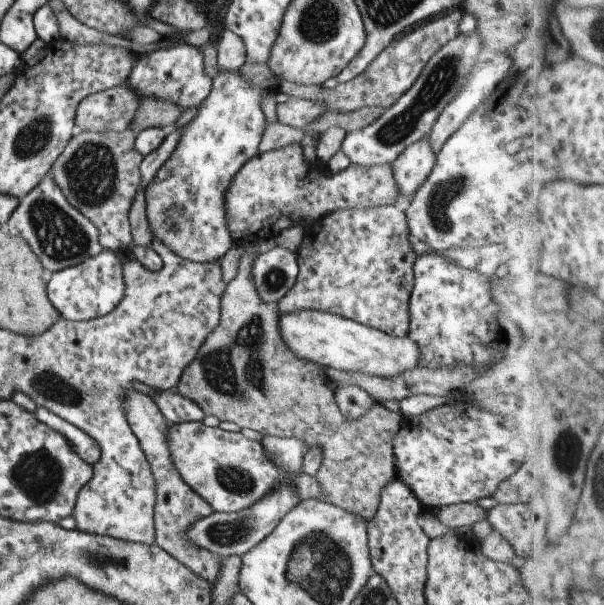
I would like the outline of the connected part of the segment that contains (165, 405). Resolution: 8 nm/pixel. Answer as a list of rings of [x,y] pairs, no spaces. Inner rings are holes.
[[[156,390],[153,400],[169,424],[200,421],[206,417],[198,403],[178,391]]]

